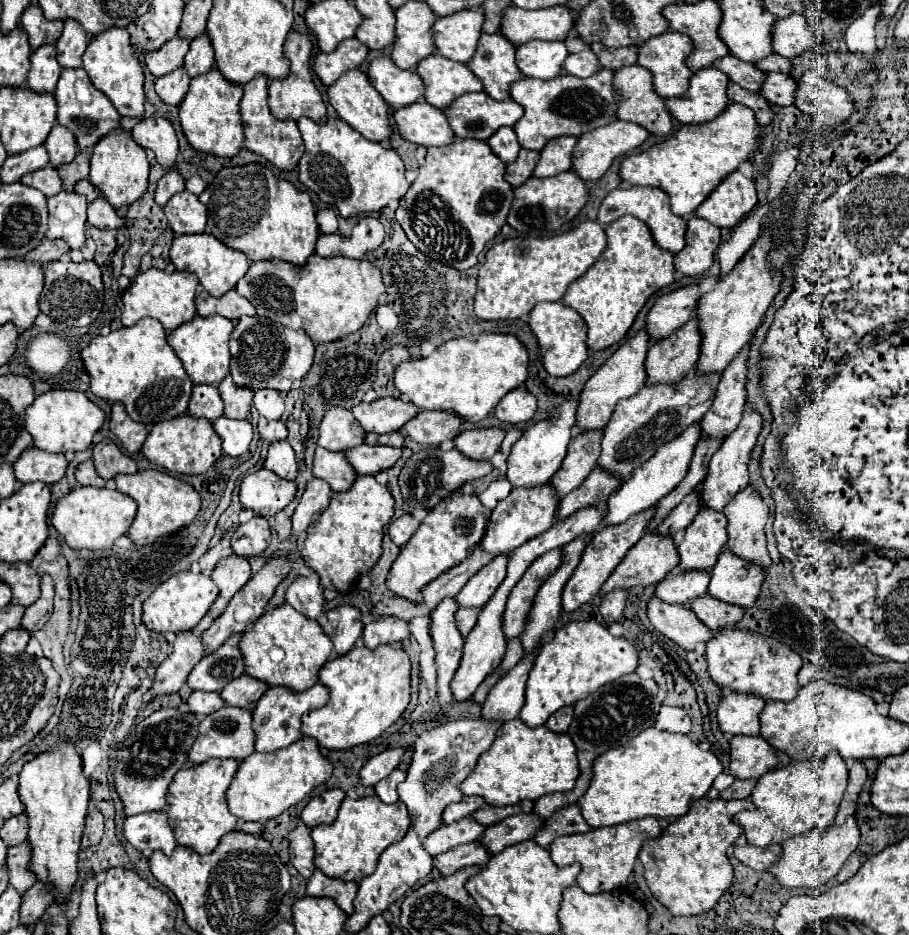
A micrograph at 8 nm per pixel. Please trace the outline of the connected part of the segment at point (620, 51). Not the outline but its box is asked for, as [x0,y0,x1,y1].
[590,42,636,70]

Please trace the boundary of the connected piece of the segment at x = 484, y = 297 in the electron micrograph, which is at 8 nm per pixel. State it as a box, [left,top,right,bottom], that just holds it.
[476,220,606,320]

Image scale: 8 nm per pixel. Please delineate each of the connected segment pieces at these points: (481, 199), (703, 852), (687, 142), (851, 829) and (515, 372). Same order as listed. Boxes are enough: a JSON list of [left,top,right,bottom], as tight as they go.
[[396,140,512,270],[640,798,754,916],[620,102,758,216],[768,762,868,888],[394,334,528,422]]

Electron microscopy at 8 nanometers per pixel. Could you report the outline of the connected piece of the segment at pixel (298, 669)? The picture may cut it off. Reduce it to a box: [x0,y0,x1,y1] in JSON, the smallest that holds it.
[240,604,332,692]

